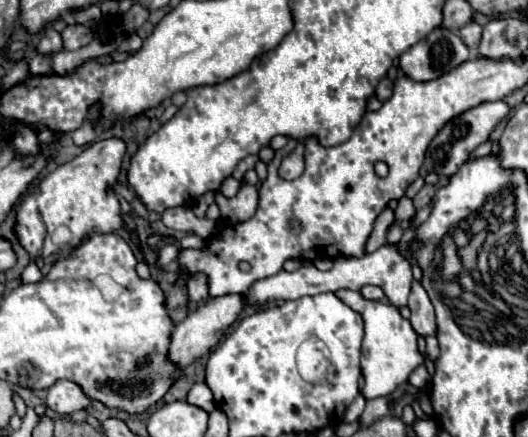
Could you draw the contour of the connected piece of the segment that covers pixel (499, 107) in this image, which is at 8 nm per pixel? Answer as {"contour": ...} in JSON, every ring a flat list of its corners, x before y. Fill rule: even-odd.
{"contour":[[501,100,497,102,483,102,467,112,463,112,461,116,453,118,451,122,447,122,439,134,431,140,429,148,427,148,427,158,425,158,425,164,423,168,427,172,435,172,439,176,451,176,455,174,455,170,459,170,459,166,463,166,463,162,467,162,469,158,469,152,473,152,479,144,483,144,489,134,493,132,493,128,509,114,509,106]]}

